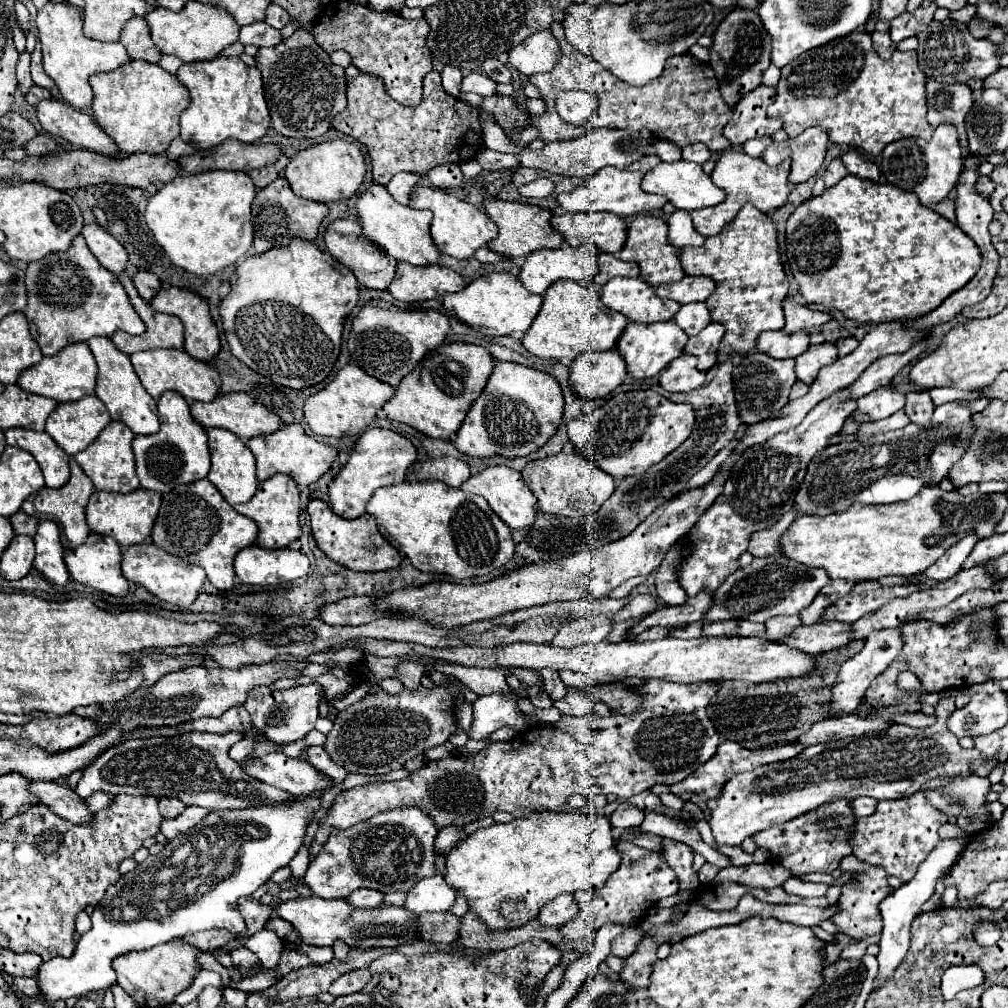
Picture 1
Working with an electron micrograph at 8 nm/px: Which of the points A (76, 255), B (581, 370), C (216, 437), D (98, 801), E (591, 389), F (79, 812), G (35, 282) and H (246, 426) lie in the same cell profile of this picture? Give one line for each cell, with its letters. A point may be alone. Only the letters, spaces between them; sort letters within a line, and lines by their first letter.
A G
B E
C
D
F
H

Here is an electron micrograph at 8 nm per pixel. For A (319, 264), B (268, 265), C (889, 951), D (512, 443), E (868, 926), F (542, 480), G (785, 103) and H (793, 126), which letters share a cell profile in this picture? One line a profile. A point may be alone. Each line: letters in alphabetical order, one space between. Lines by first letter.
A B
C
D
E
F
G H

